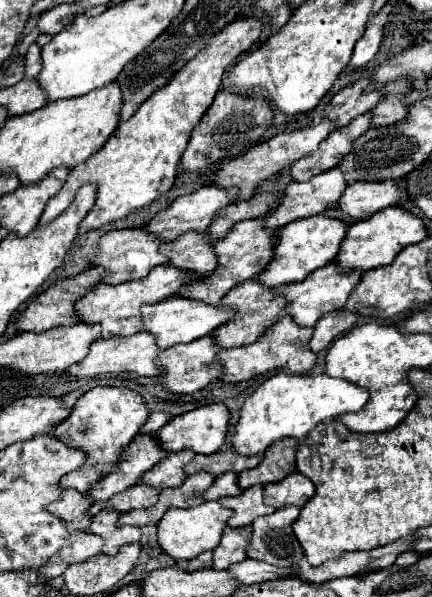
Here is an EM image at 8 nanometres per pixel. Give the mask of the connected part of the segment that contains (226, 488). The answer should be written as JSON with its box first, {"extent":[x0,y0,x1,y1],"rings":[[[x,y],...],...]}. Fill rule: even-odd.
{"extent":[203,473,243,501],"rings":[[[223,473],[223,475],[217,475],[213,485],[203,491],[203,499],[205,501],[217,501],[221,497],[227,497],[227,495],[239,495],[243,493],[237,485],[237,475],[235,473]]]}

